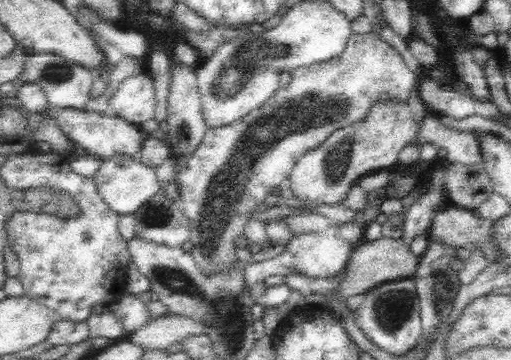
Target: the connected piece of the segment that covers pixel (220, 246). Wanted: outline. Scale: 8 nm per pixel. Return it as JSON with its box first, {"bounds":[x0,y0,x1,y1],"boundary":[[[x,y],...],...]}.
{"bounds":[174,32,428,270],"boundary":[[[375,32],[360,34],[352,33],[348,42],[346,43],[346,48],[342,53],[335,55],[327,60],[310,62],[309,64],[303,66],[291,67],[288,71],[290,73],[290,81],[286,85],[276,85],[270,94],[270,99],[265,103],[262,103],[258,108],[254,108],[242,119],[238,119],[236,122],[229,123],[225,126],[217,127],[216,129],[207,129],[204,141],[198,149],[198,153],[194,153],[192,157],[188,158],[188,164],[186,167],[182,167],[179,172],[174,175],[174,182],[177,184],[178,195],[181,209],[183,214],[187,217],[187,222],[189,225],[189,237],[191,243],[193,244],[193,249],[191,253],[195,256],[196,262],[202,266],[202,270],[209,270],[210,268],[217,268],[218,266],[225,266],[229,264],[235,257],[234,251],[237,246],[234,244],[234,237],[237,237],[241,233],[243,223],[250,218],[255,216],[257,210],[263,207],[264,198],[268,193],[285,184],[287,177],[289,176],[292,166],[298,161],[298,158],[302,157],[305,153],[308,153],[313,148],[320,147],[322,143],[326,143],[326,139],[340,129],[344,127],[350,127],[350,125],[360,124],[364,122],[372,111],[377,106],[382,106],[383,104],[408,104],[410,97],[416,95],[420,92],[420,85],[422,85],[422,79],[428,78],[428,70],[426,68],[421,68],[420,70],[414,70],[406,60],[404,60],[404,54],[398,49],[395,49],[392,45],[386,43],[378,37]]]}

